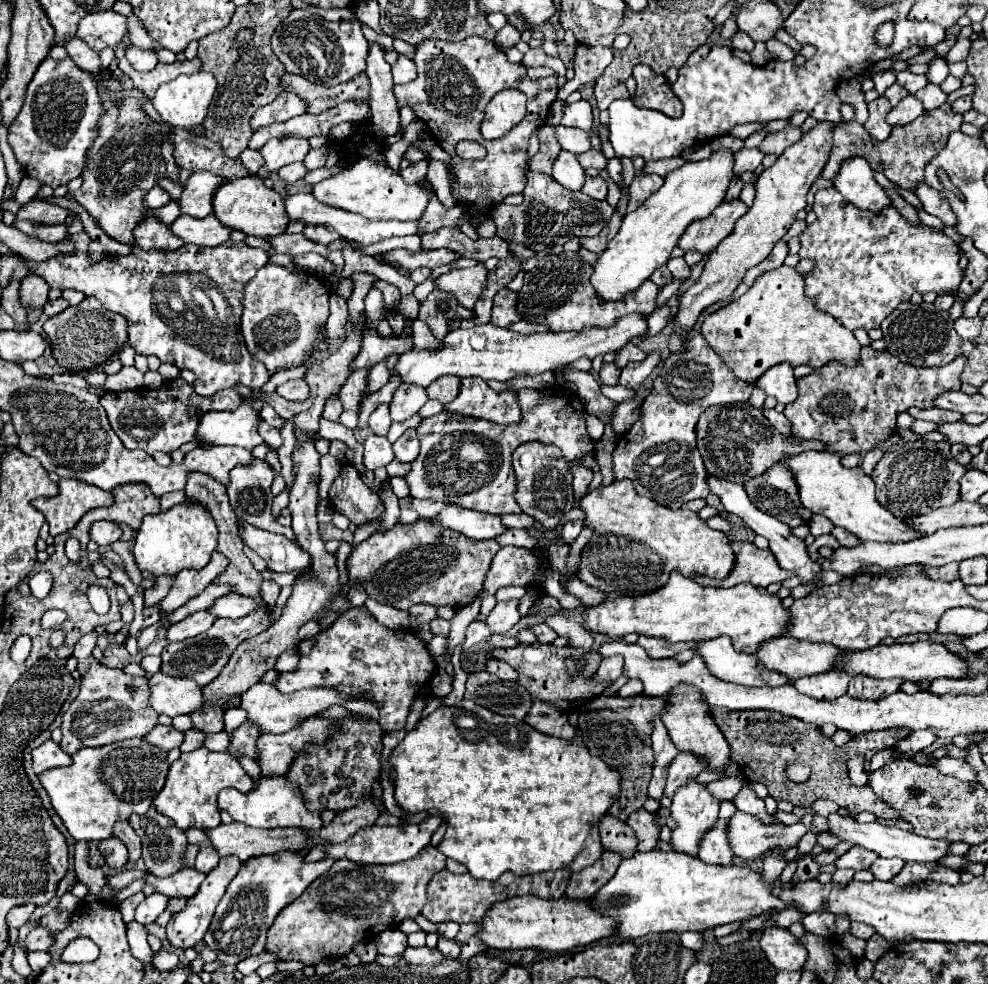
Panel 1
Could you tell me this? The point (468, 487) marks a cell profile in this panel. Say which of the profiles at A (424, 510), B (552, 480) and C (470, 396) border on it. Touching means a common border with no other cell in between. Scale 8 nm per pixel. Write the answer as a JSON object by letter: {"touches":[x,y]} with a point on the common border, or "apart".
{"A":{"touches":[428,499]},"B":{"touches":[516,475]},"C":{"touches":[488,419]}}

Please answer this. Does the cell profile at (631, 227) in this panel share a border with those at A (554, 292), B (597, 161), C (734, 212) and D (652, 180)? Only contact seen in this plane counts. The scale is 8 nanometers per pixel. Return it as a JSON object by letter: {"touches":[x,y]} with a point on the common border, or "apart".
{"A":{"touches":[611,300]},"B":"apart","C":{"touches":[698,219]},"D":{"touches":[647,197]}}

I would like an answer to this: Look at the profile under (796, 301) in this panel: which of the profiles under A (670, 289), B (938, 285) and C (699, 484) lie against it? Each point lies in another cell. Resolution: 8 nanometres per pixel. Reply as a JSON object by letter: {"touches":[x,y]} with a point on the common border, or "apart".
{"A":"apart","B":{"touches":[821,310]},"C":{"touches":[723,360]}}

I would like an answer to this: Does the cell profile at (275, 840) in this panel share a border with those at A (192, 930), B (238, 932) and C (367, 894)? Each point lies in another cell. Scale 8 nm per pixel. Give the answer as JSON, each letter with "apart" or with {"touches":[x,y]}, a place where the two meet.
{"A":{"touches":[233,855]},"B":{"touches":[274,853]},"C":"apart"}

